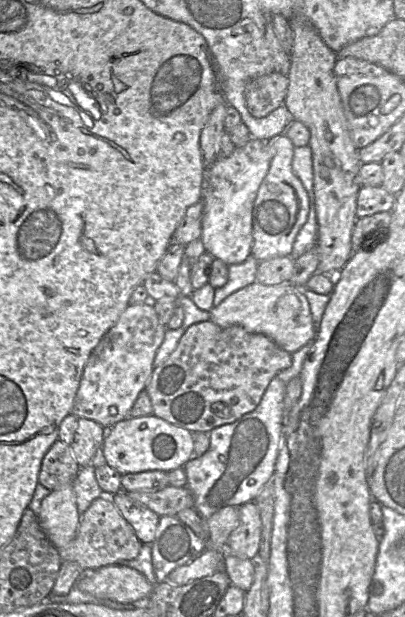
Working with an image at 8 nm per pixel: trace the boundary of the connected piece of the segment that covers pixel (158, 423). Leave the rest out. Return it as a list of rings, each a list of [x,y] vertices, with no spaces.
[[[155,415],[127,417],[110,427],[102,443],[106,464],[121,475],[183,468],[194,454],[194,434]]]

